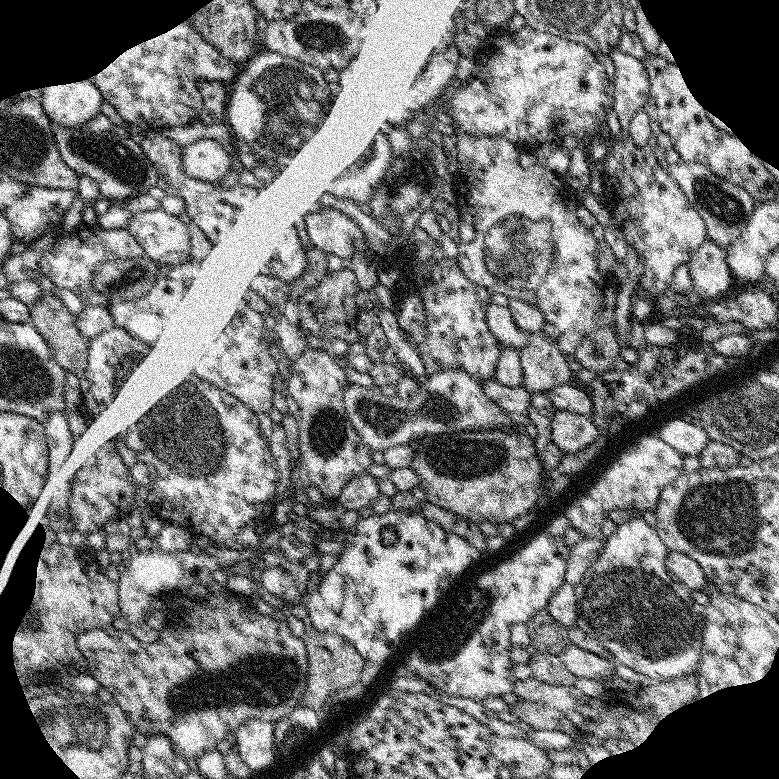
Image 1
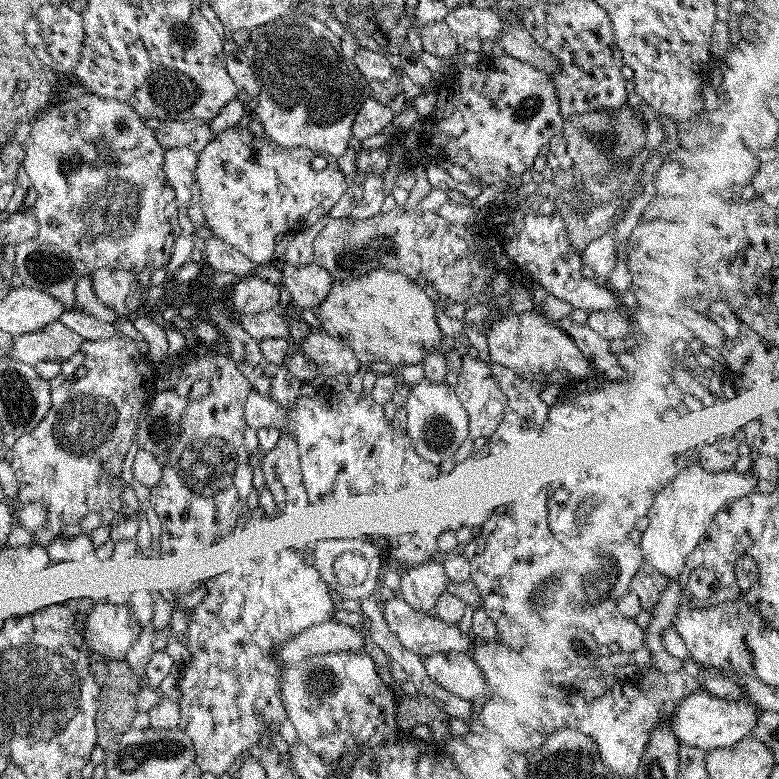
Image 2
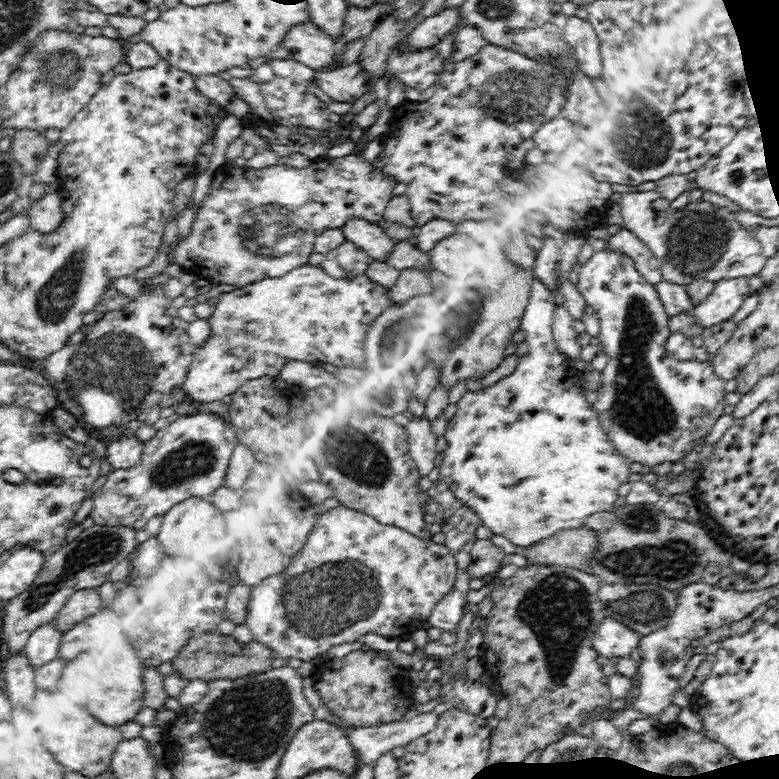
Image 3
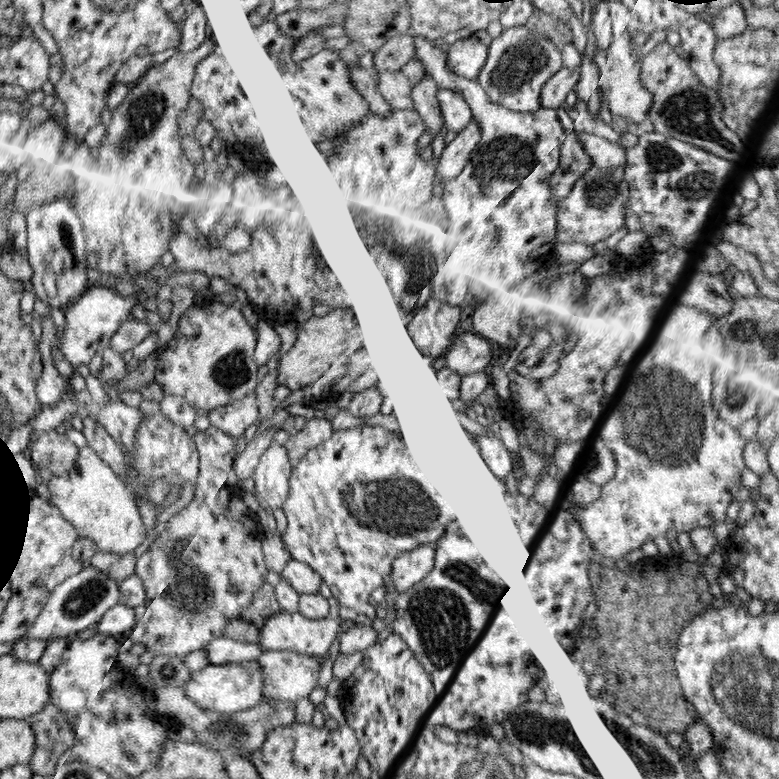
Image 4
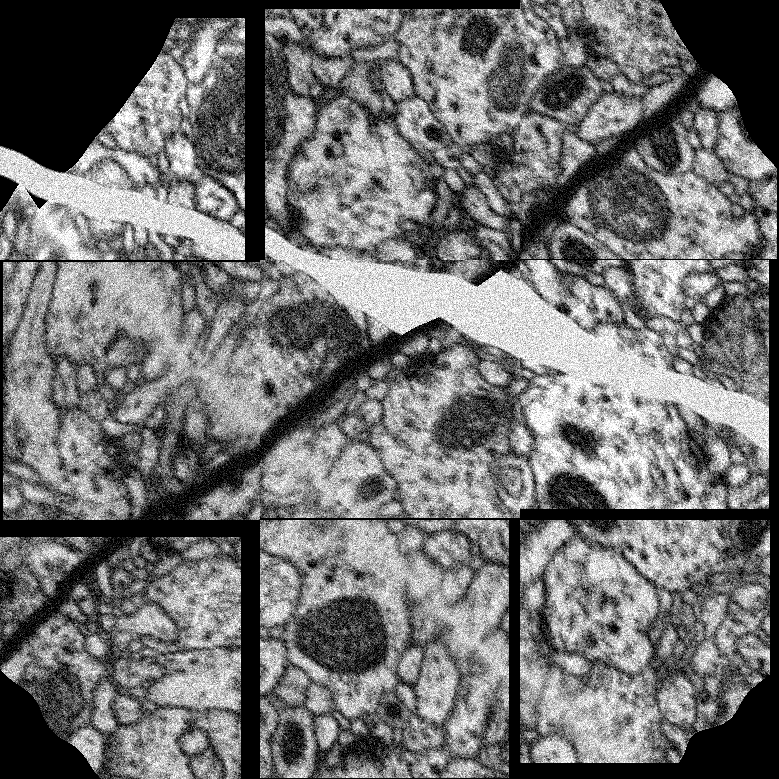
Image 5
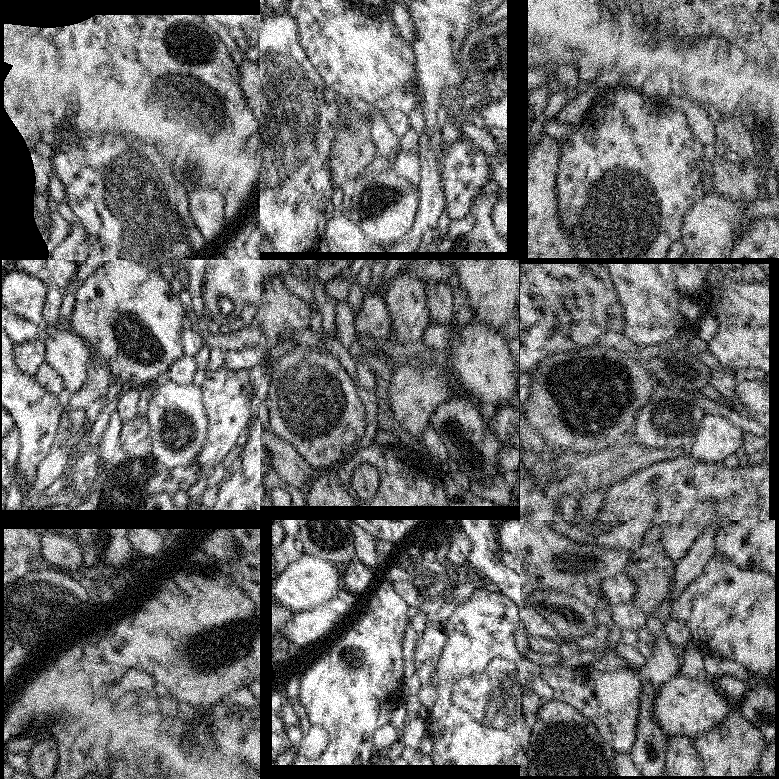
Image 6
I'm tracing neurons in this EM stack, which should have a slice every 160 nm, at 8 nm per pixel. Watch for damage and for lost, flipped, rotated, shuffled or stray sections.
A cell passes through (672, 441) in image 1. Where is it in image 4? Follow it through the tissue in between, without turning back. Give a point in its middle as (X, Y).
(604, 154)

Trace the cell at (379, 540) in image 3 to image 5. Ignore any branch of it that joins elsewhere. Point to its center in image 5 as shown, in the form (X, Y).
(222, 603)

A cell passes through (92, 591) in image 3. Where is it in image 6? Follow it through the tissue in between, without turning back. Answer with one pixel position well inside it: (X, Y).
(573, 767)

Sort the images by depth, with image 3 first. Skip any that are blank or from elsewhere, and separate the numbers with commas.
3, 1, 6, 2, 5, 4

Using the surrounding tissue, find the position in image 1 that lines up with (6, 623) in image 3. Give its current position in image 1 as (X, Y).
(15, 117)

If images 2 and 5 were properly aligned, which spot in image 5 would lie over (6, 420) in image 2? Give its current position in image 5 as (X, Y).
(687, 148)

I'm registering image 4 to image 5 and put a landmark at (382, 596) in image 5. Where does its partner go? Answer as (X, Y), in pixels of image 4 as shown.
(240, 588)

